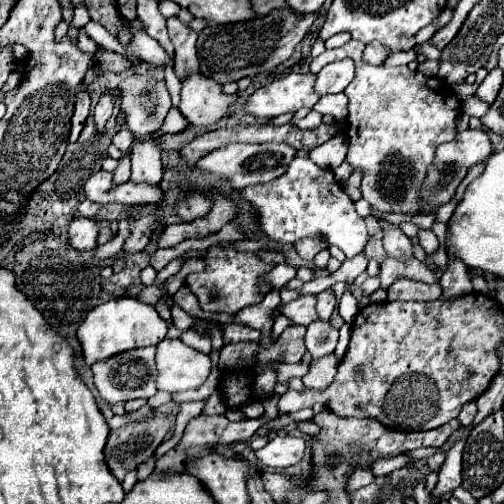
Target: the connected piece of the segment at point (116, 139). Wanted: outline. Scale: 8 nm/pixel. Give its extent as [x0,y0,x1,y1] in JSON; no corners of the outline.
[112,113,134,152]

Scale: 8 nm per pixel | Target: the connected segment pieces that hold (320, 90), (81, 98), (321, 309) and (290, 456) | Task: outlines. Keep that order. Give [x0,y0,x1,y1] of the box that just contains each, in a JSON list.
[[316,59,354,95],[70,91,90,143],[316,289,336,321],[254,437,304,469]]

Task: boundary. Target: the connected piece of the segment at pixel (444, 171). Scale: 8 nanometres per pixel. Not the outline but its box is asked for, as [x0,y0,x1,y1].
[422,129,492,209]

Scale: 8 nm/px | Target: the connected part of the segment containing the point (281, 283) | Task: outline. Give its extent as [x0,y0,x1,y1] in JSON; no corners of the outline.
[262,263,296,289]

